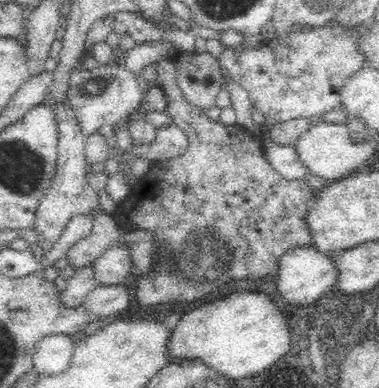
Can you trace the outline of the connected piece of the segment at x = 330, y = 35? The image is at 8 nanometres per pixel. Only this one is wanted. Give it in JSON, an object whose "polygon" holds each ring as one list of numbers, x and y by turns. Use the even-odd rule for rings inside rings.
{"polygon":[[329,22,322,29,305,30,281,44,268,38,257,49,229,47,214,57,221,73,220,87,223,90,229,86,243,88,251,109,263,112,266,124,298,116,320,117,323,112,336,108,339,87,361,66,362,58,353,44,357,32,341,32]]}

